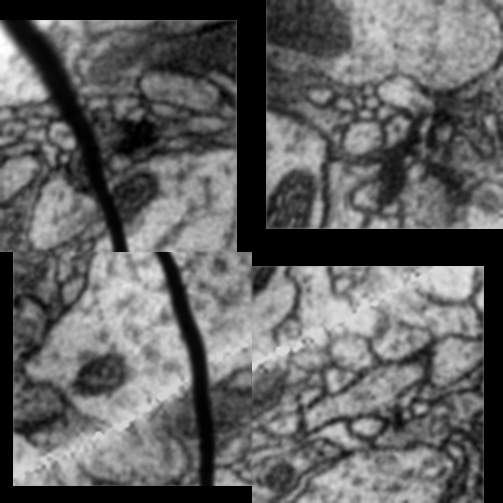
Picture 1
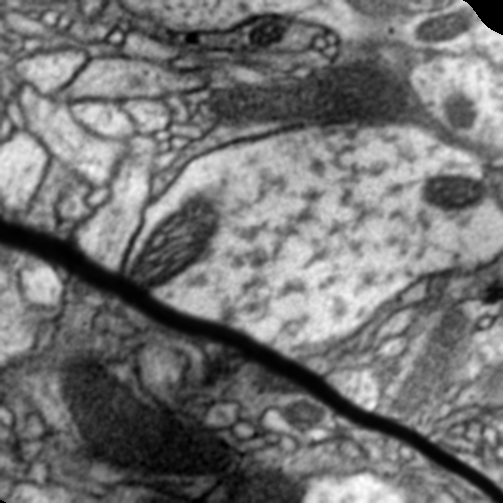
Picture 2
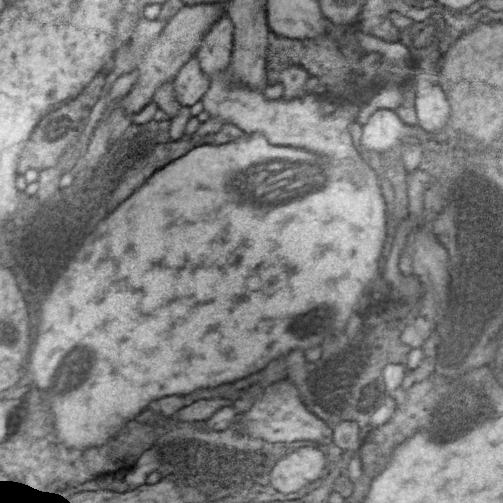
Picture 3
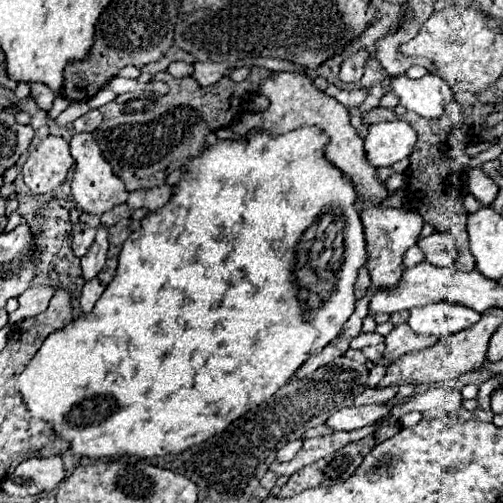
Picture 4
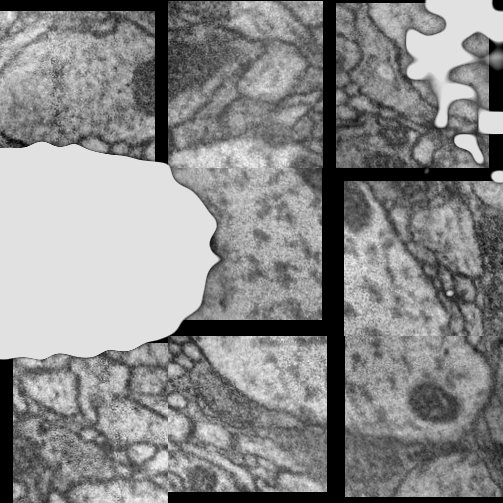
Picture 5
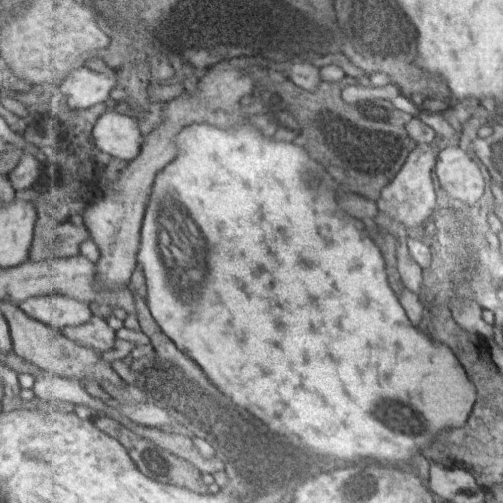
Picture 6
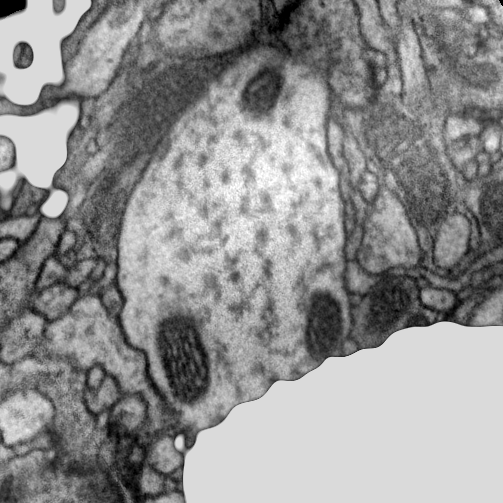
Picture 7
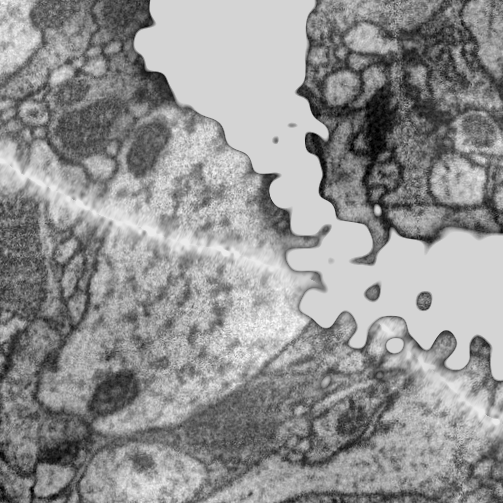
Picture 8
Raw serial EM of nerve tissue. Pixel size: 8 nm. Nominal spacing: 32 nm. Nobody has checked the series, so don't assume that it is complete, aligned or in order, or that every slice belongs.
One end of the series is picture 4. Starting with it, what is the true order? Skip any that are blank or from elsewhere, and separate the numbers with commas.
4, 6, 2, 3, 8, 1, 7, 5

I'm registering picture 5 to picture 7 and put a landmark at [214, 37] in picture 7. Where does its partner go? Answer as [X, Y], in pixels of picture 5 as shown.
[433, 478]

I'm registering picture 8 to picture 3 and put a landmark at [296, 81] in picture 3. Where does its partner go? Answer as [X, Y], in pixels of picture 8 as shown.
[387, 173]

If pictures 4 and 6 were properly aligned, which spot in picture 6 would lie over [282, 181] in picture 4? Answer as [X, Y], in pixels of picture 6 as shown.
[224, 180]

